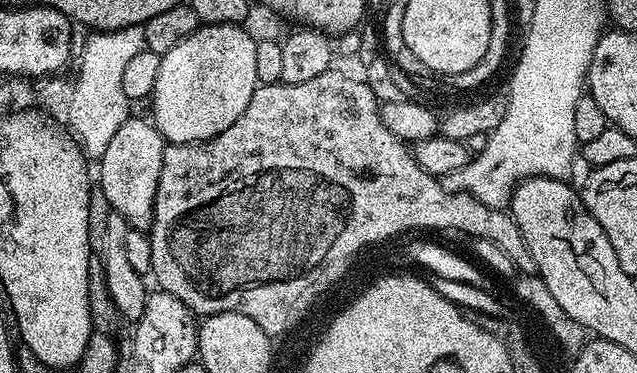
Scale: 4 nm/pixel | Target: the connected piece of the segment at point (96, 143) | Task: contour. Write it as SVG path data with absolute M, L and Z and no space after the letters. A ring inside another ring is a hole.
M142 25L127 26L114 32L94 31L93 36L85 44L85 49L81 52L81 65L77 68L77 78L72 81L75 94L72 95L71 112L67 119L67 128L81 145L86 157L100 158L103 150L107 150L107 142L111 142L111 137L123 126L123 122L130 119L131 102L127 94L123 94L123 66L135 58L135 54L146 51L145 29Z

